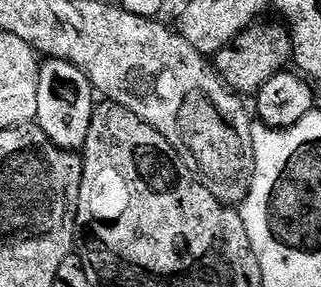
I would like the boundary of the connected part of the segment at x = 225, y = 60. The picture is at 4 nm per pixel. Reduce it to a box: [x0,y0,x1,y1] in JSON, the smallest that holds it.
[211,21,293,97]

